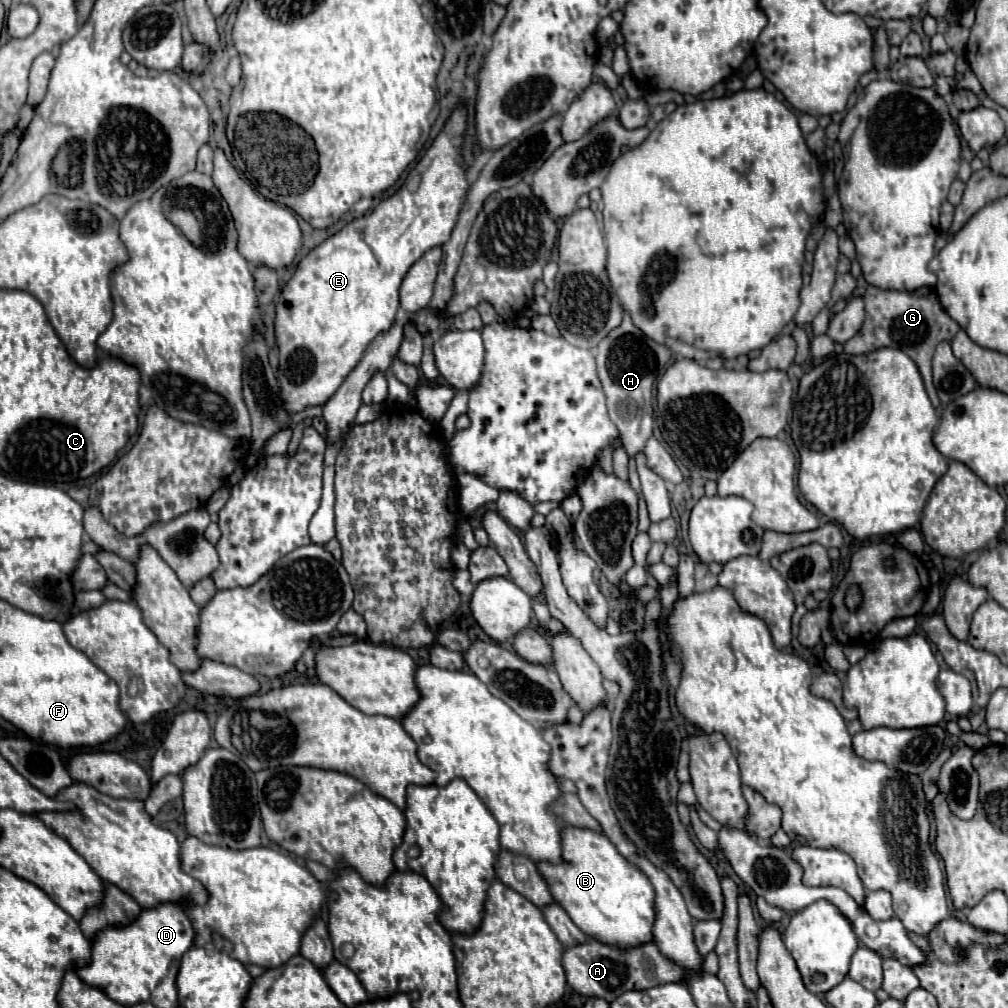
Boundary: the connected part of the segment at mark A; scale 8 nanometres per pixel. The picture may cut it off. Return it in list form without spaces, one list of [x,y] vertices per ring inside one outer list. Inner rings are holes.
[[[593,938],[585,944],[573,946],[563,954],[563,966],[567,974],[567,984],[585,998],[605,998],[607,1002],[617,1000],[623,992],[629,990],[649,990],[667,982],[681,982],[683,972],[677,964],[665,958],[655,942],[633,950],[621,950],[617,946],[605,946]]]

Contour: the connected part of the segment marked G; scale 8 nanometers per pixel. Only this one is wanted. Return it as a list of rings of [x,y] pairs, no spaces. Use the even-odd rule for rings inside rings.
[[[869,286],[865,296],[865,322],[857,336],[853,336],[849,342],[845,342],[847,354],[869,354],[879,348],[899,348],[903,350],[919,368],[927,394],[933,400],[933,406],[939,406],[937,392],[933,388],[931,380],[931,358],[933,350],[939,342],[951,340],[959,324],[943,310],[935,288],[919,288],[913,292],[899,292],[899,290],[881,290],[877,286]]]

